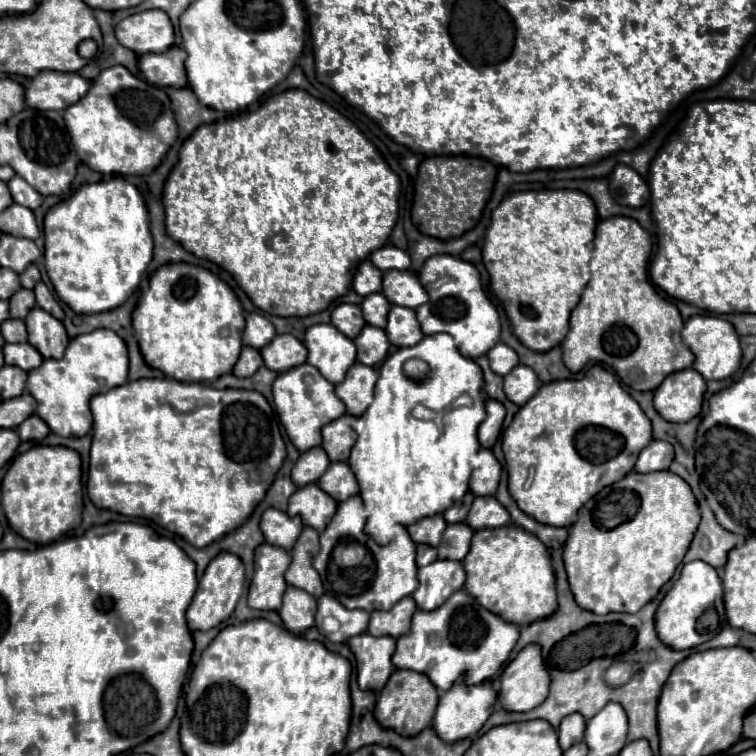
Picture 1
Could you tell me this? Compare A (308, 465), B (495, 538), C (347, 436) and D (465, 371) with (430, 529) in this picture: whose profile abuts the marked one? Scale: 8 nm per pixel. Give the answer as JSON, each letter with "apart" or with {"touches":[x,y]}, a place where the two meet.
{"A":"apart","B":"apart","C":"apart","D":{"touches":[423,517]}}

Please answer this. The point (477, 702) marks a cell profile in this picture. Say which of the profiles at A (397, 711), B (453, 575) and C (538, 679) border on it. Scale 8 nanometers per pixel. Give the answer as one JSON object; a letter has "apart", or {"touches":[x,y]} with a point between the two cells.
{"A":{"touches":[435,709]},"B":"apart","C":{"touches":[498,695]}}

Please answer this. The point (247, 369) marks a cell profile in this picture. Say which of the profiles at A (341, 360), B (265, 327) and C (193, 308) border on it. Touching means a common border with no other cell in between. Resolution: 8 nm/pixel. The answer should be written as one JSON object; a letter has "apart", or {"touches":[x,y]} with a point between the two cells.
{"A":"apart","B":{"touches":[252,347]},"C":{"touches":[237,359]}}

